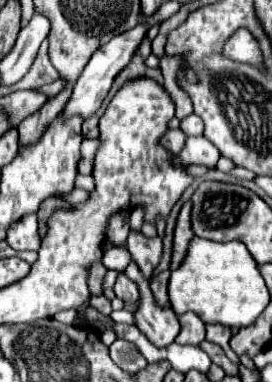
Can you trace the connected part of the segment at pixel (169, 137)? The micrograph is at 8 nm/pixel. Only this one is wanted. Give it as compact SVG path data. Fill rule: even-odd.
M170 129L170 131L166 131L166 133L162 135L162 139L160 139L162 147L164 147L168 153L172 153L172 155L178 155L178 151L182 151L184 141L186 141L186 135L184 135L180 129Z

